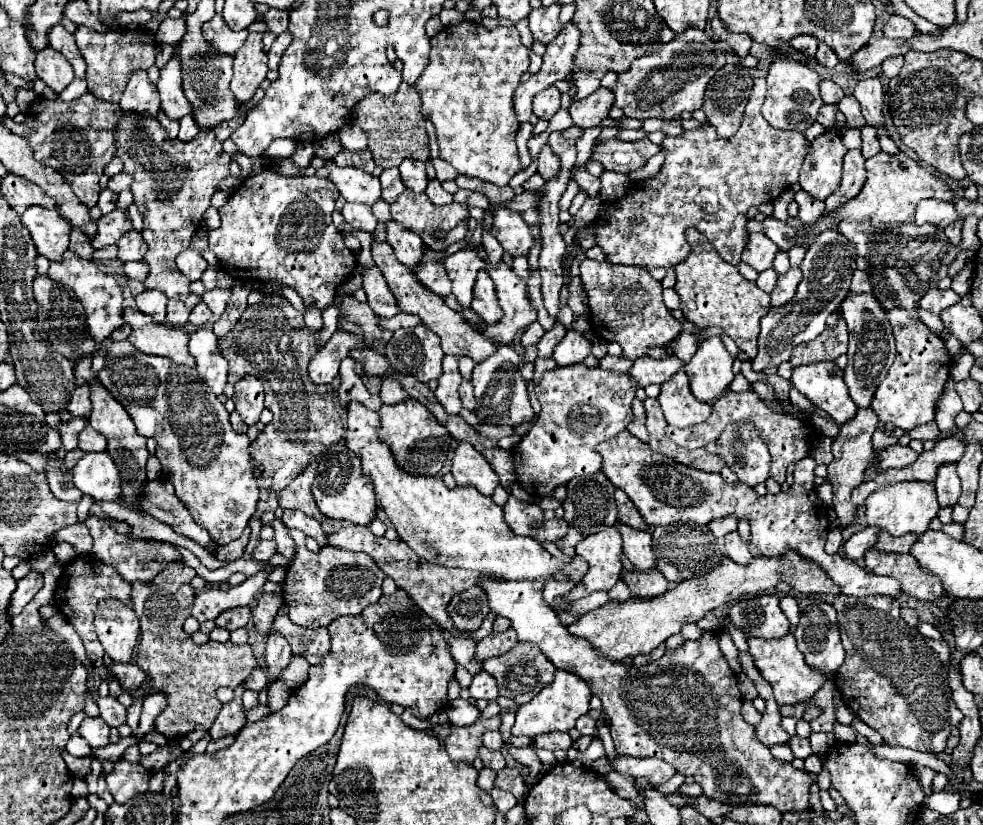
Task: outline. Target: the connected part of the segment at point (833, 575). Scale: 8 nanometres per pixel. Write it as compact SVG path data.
M622 431L620 435L600 443L596 451L602 455L602 473L608 481L622 489L632 503L638 507L640 515L648 523L648 527L670 525L676 521L692 521L696 525L708 525L712 519L736 515L738 519L746 517L752 527L750 541L758 547L762 555L780 557L784 549L796 549L806 559L812 559L828 571L828 577L842 587L844 595L852 597L868 597L868 595L884 595L898 599L902 595L902 587L892 577L876 577L868 575L856 561L848 561L842 555L828 555L824 551L826 535L830 531L828 507L818 499L814 491L814 469L812 457L804 457L795 464L794 483L790 491L780 491L776 495L760 497L752 487L744 483L726 483L720 473L706 473L698 469L690 469L680 465L656 451L652 451L644 441L636 439L630 431Z

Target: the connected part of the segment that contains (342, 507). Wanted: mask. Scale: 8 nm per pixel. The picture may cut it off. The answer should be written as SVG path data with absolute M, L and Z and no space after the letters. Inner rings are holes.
M332 445L318 461L316 479L312 485L312 493L320 513L334 521L350 521L356 525L368 527L376 517L376 499L368 479L364 479L360 469L360 457L348 451L344 445Z

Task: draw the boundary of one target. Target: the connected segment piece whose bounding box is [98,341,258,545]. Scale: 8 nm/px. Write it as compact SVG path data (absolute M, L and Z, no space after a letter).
M128 341L112 343L112 347L104 349L104 357L104 369L98 373L100 383L132 415L138 433L156 439L156 457L162 463L162 473L174 485L178 499L188 507L194 521L204 527L212 539L220 539L220 543L224 545L238 539L246 529L250 517L256 513L258 503L256 479L244 479L246 471L232 471L232 467L246 469L248 465L248 437L232 429L228 421L228 411L218 401L218 397L208 391L208 385L196 375L196 369L176 365L166 357L146 355Z

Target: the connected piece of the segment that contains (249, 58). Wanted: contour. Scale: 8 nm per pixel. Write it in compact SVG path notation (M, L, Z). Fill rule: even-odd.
M250 33L246 43L234 55L234 77L230 89L238 103L252 99L268 73L268 57L262 51L262 33Z

